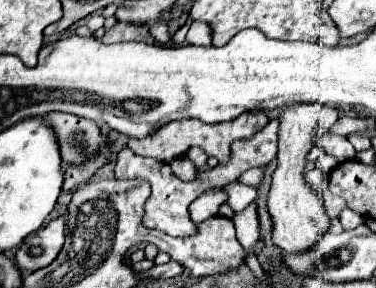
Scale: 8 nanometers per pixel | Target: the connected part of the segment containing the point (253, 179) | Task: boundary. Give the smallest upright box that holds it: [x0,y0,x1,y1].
[239,167,263,187]

